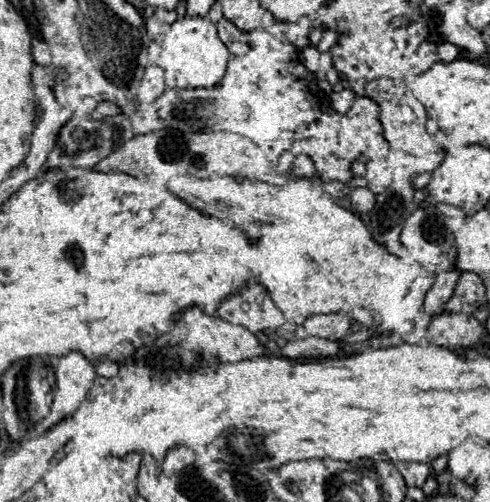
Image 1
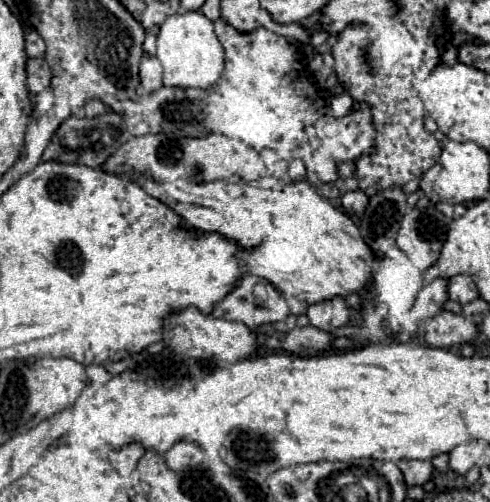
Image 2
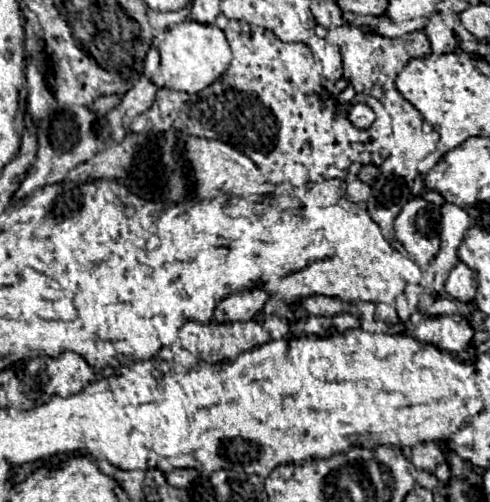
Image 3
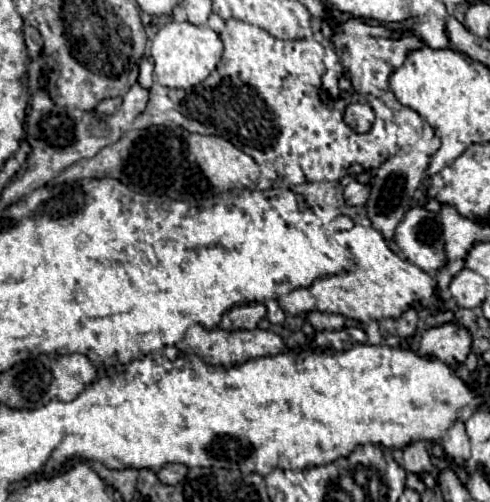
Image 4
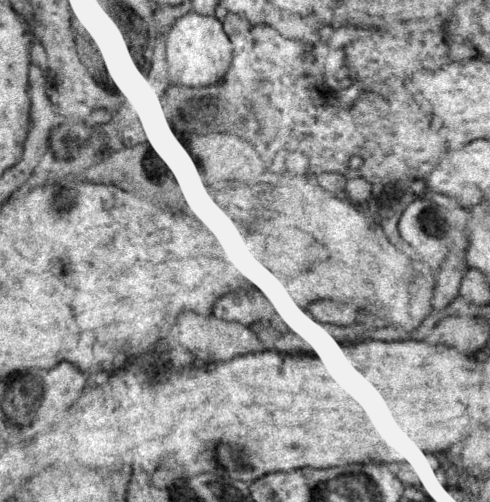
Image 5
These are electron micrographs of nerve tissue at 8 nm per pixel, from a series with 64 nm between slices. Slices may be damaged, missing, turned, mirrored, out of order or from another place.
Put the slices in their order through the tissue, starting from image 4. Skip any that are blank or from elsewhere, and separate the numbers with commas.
4, 3, 5, 1, 2

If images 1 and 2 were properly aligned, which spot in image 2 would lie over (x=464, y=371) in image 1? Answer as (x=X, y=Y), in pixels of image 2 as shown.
(x=464, y=370)

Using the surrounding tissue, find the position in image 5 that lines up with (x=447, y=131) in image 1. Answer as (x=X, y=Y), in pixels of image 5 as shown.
(x=452, y=127)

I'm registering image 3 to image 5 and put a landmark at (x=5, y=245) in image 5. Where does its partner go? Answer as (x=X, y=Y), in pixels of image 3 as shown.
(x=9, y=244)

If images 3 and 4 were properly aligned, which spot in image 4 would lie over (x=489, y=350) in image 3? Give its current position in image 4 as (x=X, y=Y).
(x=489, y=356)

